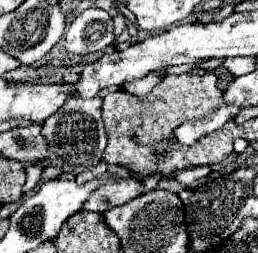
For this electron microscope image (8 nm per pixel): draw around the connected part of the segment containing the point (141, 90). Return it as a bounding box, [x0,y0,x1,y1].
[123,72,164,98]

